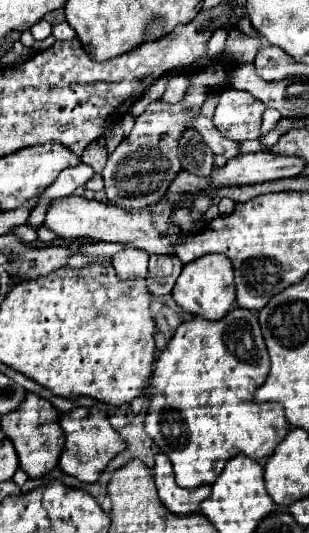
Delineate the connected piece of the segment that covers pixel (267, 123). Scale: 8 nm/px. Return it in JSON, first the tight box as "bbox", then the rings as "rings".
{"bbox":[261,108,281,136],"rings":[[[267,108],[265,110],[265,114],[263,114],[263,124],[261,124],[261,134],[265,136],[265,134],[269,134],[273,128],[275,128],[275,124],[281,120],[281,114],[277,112],[277,110],[271,110],[271,108]]]}

